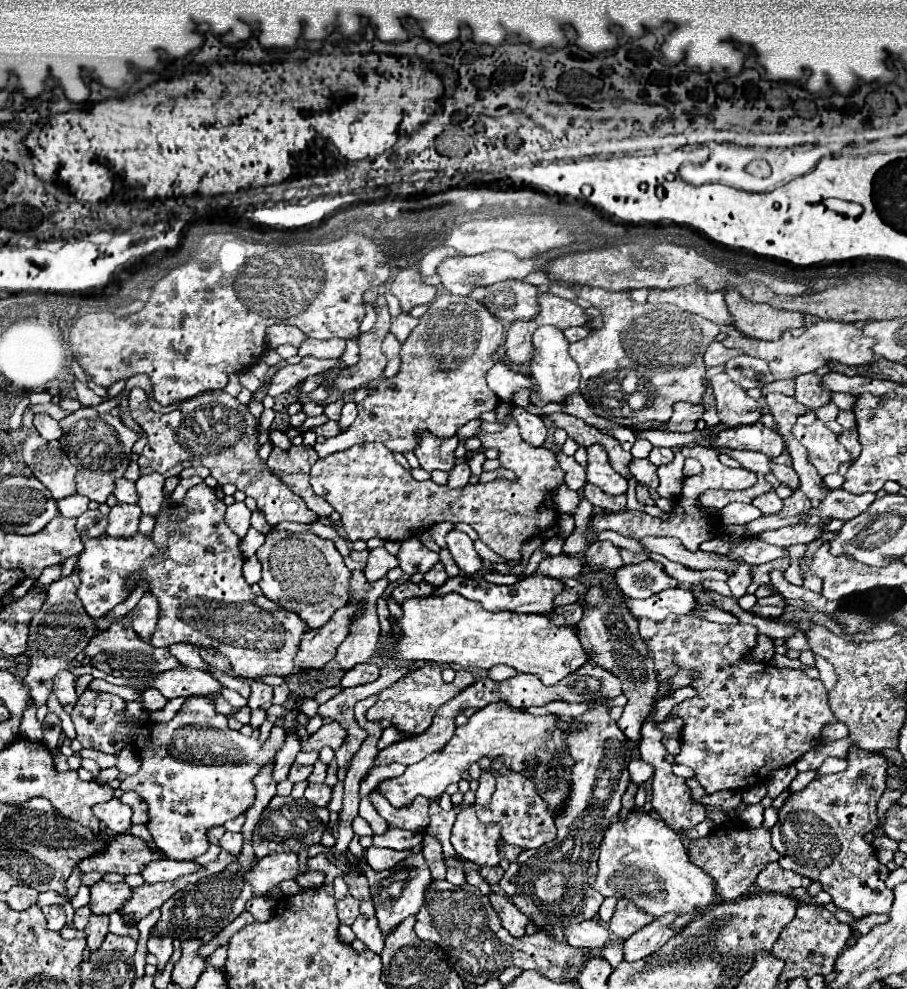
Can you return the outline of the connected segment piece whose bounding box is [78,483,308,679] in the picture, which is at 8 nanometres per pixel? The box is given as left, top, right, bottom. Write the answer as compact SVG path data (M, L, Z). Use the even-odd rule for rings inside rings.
M200 483L188 489L180 505L172 505L170 493L164 493L164 501L154 517L156 525L150 537L142 533L136 533L134 537L110 537L110 535L100 535L94 539L82 537L84 551L78 555L80 567L78 599L82 601L86 613L92 619L104 617L118 603L128 599L132 589L126 587L126 581L130 575L138 575L138 569L142 569L140 579L148 583L148 591L158 599L160 605L158 623L154 633L150 635L150 645L170 647L174 643L192 643L196 647L214 647L216 651L224 653L230 659L236 675L244 679L256 679L262 675L286 677L298 673L294 657L298 653L300 639L308 627L304 621L300 621L296 613L284 611L272 601L262 603L264 597L260 599L252 593L250 585L242 575L244 555L238 547L240 539L224 523L224 513L226 505L214 495L214 489L210 489L206 483Z

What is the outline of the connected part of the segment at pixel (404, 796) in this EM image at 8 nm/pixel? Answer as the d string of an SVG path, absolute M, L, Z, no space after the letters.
M504 701L490 703L478 713L474 713L464 727L456 727L454 737L438 749L438 753L430 753L430 757L424 757L422 761L410 765L404 775L394 779L384 779L376 789L394 805L394 807L406 807L414 797L422 795L426 799L440 797L450 783L458 783L462 779L462 773L468 771L470 763L480 761L482 757L488 757L490 761L502 759L506 767L512 771L524 771L528 763L534 763L534 751L544 749L550 741L550 729L558 725L562 731L570 727L570 723L558 719L556 715L546 717L534 717L520 709L512 709Z

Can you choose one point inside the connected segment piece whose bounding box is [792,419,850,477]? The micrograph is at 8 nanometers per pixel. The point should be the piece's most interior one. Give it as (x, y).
(826, 454)

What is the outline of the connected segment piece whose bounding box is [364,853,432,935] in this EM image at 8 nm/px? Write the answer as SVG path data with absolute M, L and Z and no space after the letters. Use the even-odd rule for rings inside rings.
M414 853L414 855L410 855L408 859L400 861L398 865L394 865L394 867L388 869L388 871L382 871L382 873L376 873L374 869L370 869L370 867L366 867L366 865L364 865L364 871L366 871L368 885L370 885L370 895L374 897L374 909L376 909L378 927L382 929L382 935L390 935L406 917L416 915L418 909L422 907L426 887L428 887L430 881L432 881L430 871L428 871L428 867L426 867L426 863L424 863L422 853ZM396 879L400 879L402 885L396 885Z

